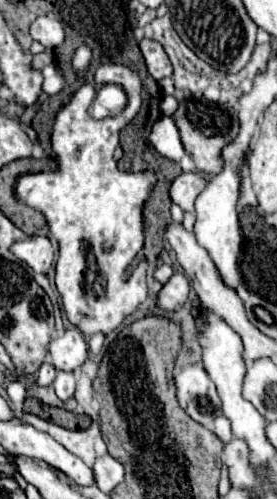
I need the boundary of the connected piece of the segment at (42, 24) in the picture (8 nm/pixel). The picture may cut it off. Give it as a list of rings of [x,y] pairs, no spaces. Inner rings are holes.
[[[39,16],[31,24],[31,36],[33,40],[41,42],[43,46],[61,46],[63,44],[63,26],[57,20],[51,20],[47,16]]]

